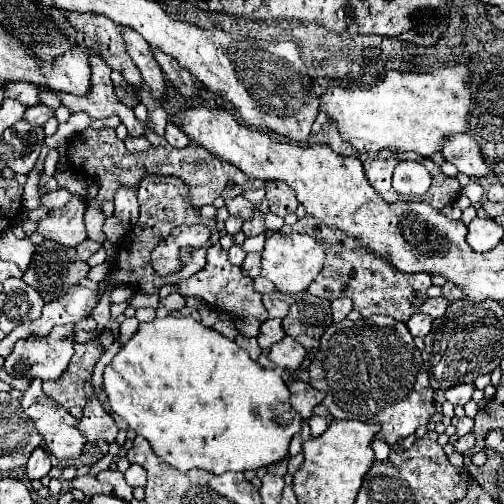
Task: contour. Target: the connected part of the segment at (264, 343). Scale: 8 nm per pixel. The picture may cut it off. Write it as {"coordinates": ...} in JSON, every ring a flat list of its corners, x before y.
{"coordinates":[[280,318,262,322,260,334,258,334,258,344,260,344,262,350,268,350,272,344,276,344,282,338,284,338,284,328,282,328,282,320]]}

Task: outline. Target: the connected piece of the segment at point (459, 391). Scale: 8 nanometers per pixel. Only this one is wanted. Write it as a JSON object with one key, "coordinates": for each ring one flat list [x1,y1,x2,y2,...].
{"coordinates":[[458,384,458,386,452,386,450,390,446,390,446,400,454,406,458,406,458,404,464,406,466,402,470,402,472,392,474,392,474,384]]}

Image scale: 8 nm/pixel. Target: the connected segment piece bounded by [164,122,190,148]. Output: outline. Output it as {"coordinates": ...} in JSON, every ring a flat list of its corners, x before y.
{"coordinates":[[168,122,168,126,166,126,166,140,172,144,172,146,176,146,176,148,184,148,184,146,188,146,190,144,190,140,188,140,188,136,178,128,178,126,174,126,172,122]]}

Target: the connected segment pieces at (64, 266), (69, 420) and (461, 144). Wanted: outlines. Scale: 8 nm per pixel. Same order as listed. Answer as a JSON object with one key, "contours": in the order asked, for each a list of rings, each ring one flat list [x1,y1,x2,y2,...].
{"contours":[[[44,240,36,246,34,258,24,272,24,282,30,284,44,302,52,302,68,292,70,286,86,278,90,266,82,262,74,248]],[[32,380,30,388,20,398,24,412,34,420,36,430,44,438,50,454,54,454,58,460,78,458,86,440,74,428,76,420,70,416,66,408,54,404,42,392,40,384,40,380]],[[470,134,448,136,442,154,450,164,454,164,462,174,470,178,484,178,490,172,480,144]]]}

